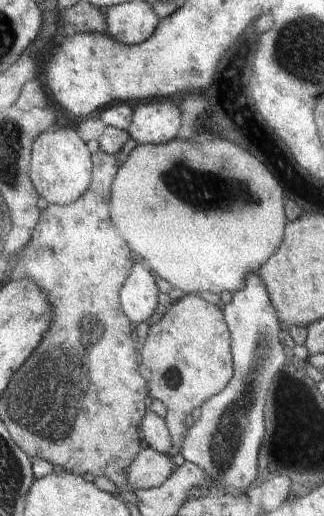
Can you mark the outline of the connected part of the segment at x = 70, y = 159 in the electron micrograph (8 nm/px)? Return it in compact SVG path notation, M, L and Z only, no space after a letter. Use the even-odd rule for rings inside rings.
M57 127L38 136L33 149L31 176L40 192L50 204L72 205L82 199L92 187L95 176L94 153L79 130Z

